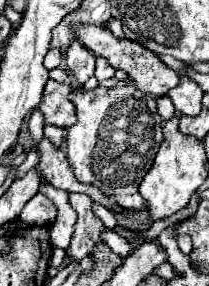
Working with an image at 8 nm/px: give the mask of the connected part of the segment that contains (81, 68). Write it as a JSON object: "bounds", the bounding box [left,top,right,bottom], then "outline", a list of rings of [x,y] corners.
{"bounds":[65,40,97,84],"outline":[[[77,40],[69,44],[69,48],[65,50],[65,60],[67,60],[67,68],[71,70],[71,74],[79,84],[87,82],[95,72],[97,56]]]}

